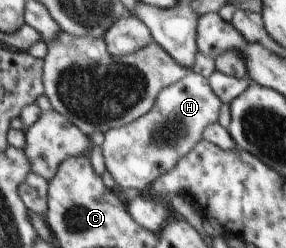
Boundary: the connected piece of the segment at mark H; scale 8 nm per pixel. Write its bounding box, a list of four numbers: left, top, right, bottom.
[101,70,222,195]

